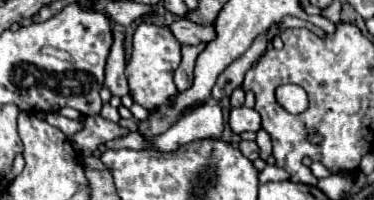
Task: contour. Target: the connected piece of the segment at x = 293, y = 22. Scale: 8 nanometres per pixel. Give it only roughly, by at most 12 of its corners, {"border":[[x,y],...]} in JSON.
{"border":[[293,16],[284,17],[279,34],[287,28],[307,28],[322,38],[324,30],[310,21]]}

